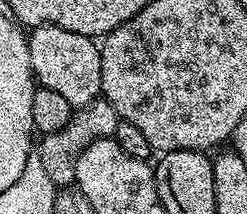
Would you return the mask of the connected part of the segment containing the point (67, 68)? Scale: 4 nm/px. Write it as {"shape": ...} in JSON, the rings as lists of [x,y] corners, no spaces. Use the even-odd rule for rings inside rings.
{"shape":[[[36,26],[27,34],[27,47],[29,48],[29,64],[39,86],[49,88],[49,92],[58,92],[64,100],[69,100],[73,108],[88,106],[102,95],[101,88],[101,56],[100,47],[96,39],[86,38],[77,32],[69,32],[69,28],[56,26]]]}

